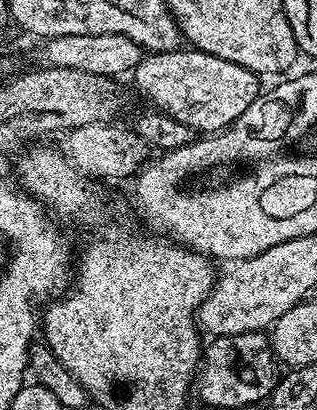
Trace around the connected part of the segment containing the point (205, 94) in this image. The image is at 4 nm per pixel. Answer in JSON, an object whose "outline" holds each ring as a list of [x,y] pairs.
{"outline":[[[178,47],[166,53],[150,52],[142,56],[141,62],[131,74],[131,80],[137,89],[150,101],[154,110],[160,111],[174,121],[187,126],[190,131],[201,135],[212,135],[229,124],[259,95],[257,89],[258,74],[247,67],[239,67],[239,63],[227,63],[227,59],[219,59],[215,55],[192,47]]]}

